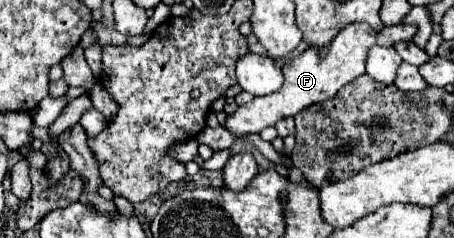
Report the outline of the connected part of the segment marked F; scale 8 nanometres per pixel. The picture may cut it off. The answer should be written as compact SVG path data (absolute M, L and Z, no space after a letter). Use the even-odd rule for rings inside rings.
M353 22L345 26L329 44L327 52L321 54L317 46L307 48L303 54L295 56L289 60L281 70L283 70L283 86L267 96L255 96L251 102L239 106L233 114L227 116L225 128L233 136L247 136L247 134L259 134L267 126L275 126L277 120L295 116L301 112L305 106L317 104L317 102L327 102L337 94L341 86L347 82L353 82L353 78L365 74L365 54L369 46L379 44L379 46L393 46L397 42L411 42L413 34L417 32L415 26L409 24L397 24L397 26L385 26L383 30L373 30L367 22Z

